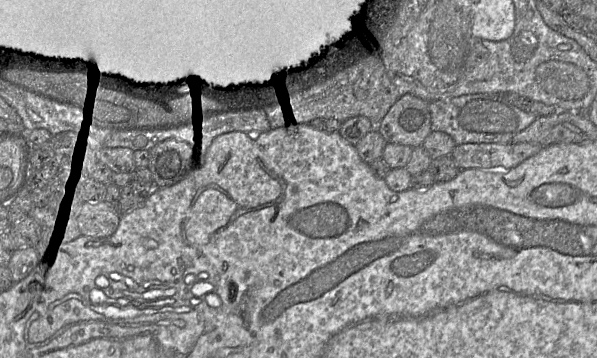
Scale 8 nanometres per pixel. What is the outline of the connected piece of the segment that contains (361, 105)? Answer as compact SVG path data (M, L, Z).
M378 54L357 62L321 85L289 97L279 105L266 107L266 112L271 129L289 124L309 124L319 118L331 118L343 123L352 117L363 116L379 123L400 97Z

